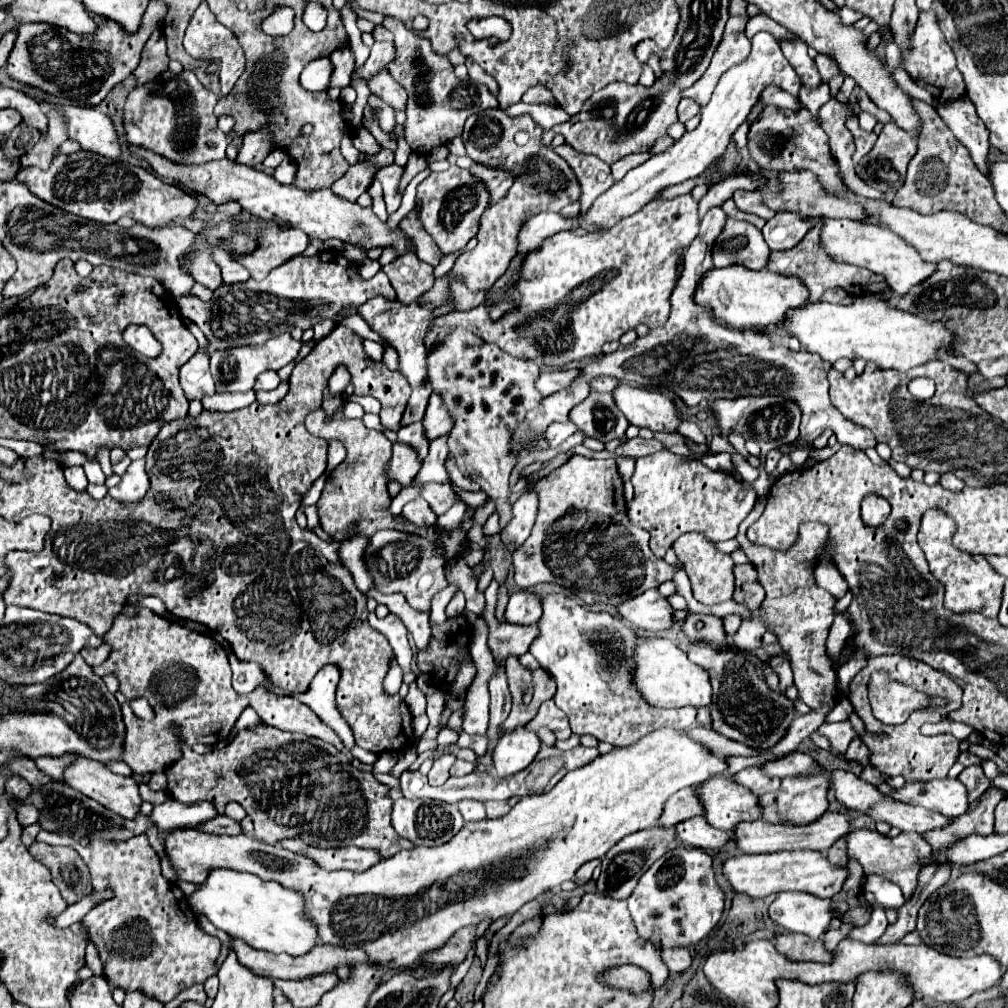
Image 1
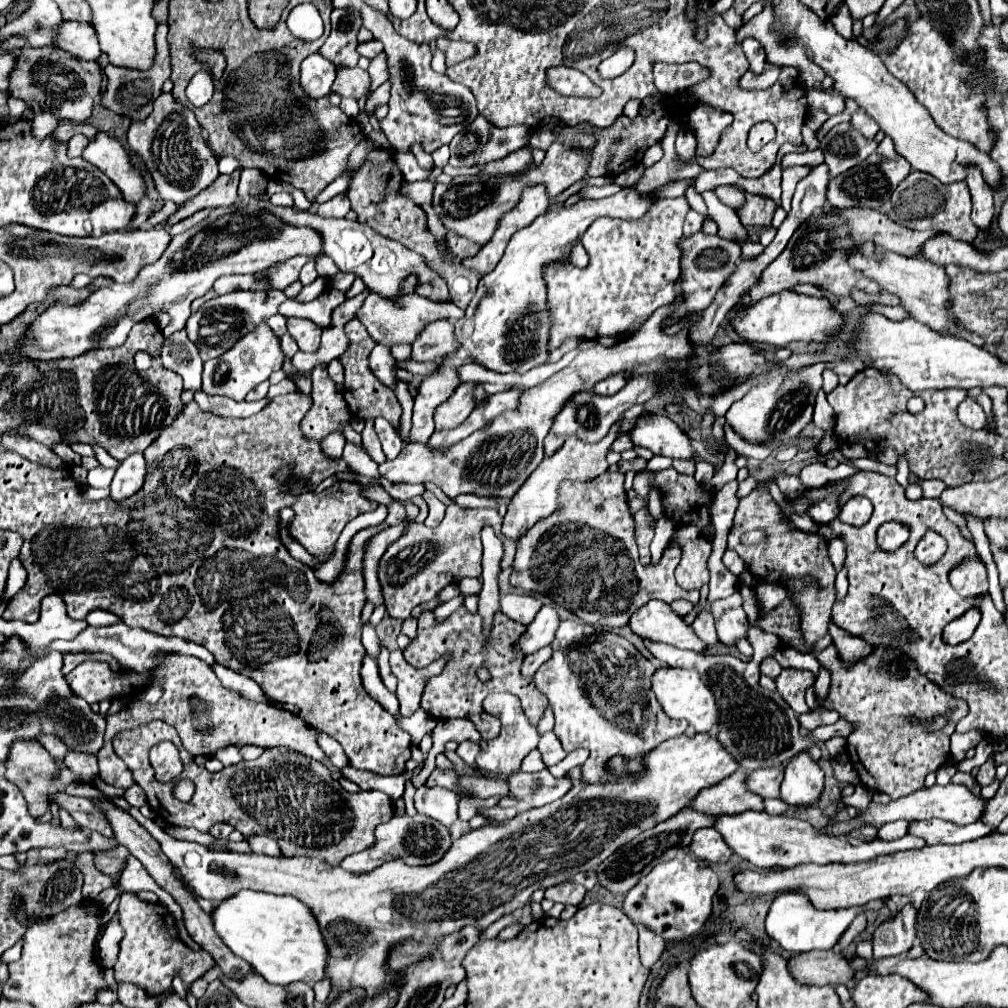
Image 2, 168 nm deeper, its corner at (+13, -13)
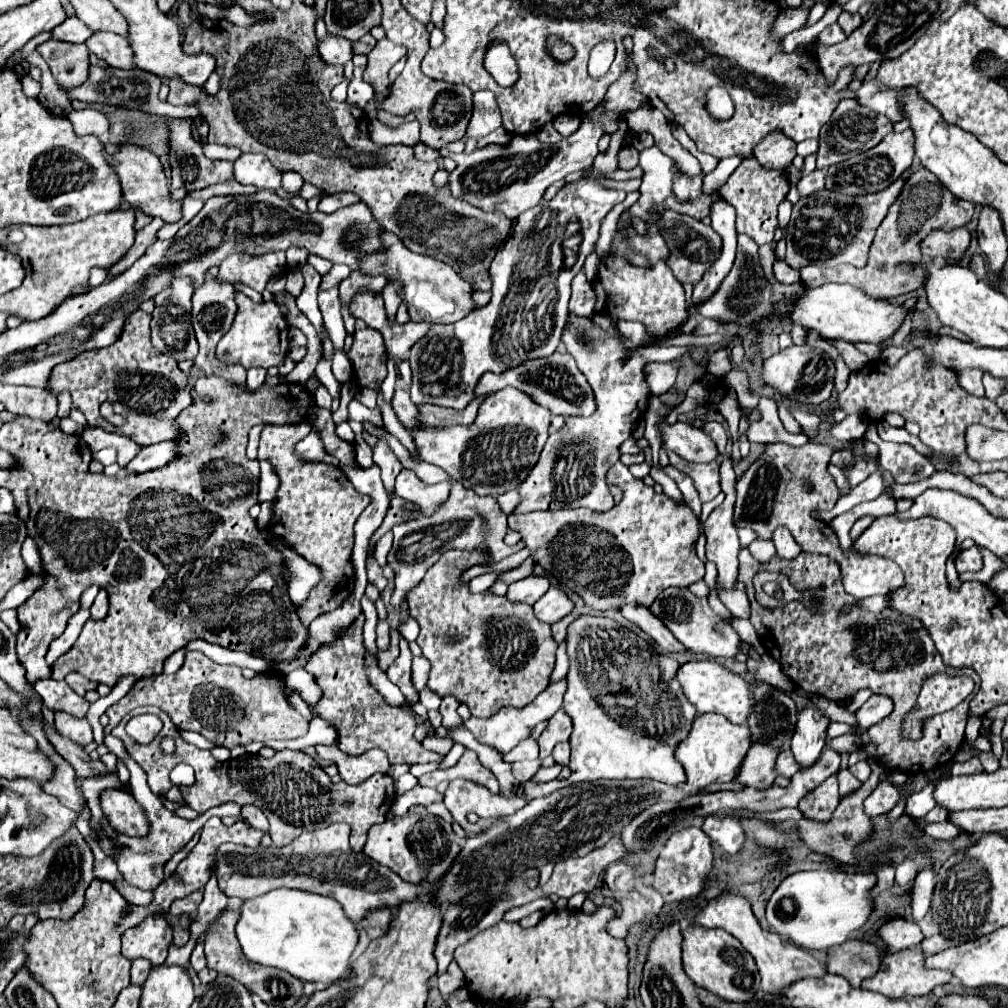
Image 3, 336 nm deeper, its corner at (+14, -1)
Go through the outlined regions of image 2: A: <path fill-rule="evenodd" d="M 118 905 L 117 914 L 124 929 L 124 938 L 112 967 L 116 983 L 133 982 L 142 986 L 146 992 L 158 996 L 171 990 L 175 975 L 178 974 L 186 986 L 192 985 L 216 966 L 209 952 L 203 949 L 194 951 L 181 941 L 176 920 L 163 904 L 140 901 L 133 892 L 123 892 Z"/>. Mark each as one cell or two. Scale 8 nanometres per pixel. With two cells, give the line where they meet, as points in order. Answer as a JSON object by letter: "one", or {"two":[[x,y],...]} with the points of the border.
{"A":"one"}

